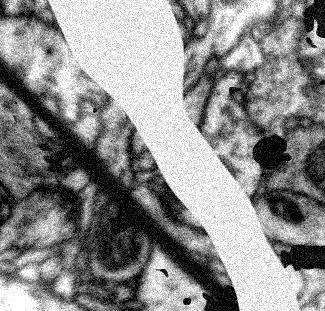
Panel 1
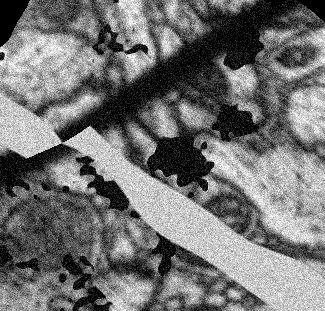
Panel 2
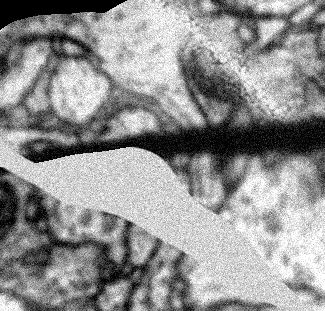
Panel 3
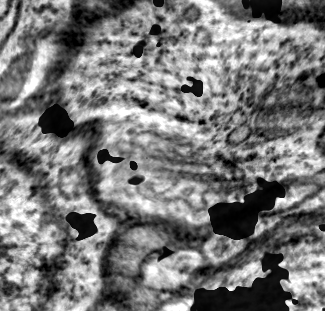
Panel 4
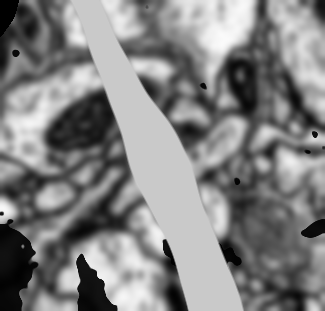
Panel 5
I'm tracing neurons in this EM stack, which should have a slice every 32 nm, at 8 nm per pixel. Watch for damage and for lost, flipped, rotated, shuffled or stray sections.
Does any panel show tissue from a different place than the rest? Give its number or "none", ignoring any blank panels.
4

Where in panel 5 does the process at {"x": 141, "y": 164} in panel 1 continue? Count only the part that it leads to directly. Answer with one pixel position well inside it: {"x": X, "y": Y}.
{"x": 83, "y": 174}

